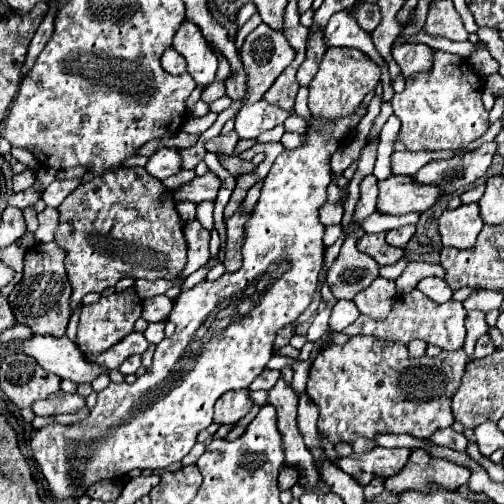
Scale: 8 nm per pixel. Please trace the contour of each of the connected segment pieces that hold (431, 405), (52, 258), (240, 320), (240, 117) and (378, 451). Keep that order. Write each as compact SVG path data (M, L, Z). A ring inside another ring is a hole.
M352 336L344 346L330 344L318 352L318 358L310 366L306 394L320 408L318 430L324 432L332 444L338 438L352 442L360 436L372 438L376 432L386 434L410 434L416 438L430 438L440 428L450 428L454 416L450 410L450 398L460 386L460 378L466 366L466 352L458 348L454 352L442 350L438 356L410 358L406 346L388 344L374 336Z
M34 244L26 254L24 278L8 296L10 308L18 320L18 324L26 324L32 328L34 334L50 334L50 336L64 336L68 320L70 320L70 296L72 284L66 276L64 268L66 252L58 248L58 244Z
M362 104L354 116L336 122L312 118L312 126L306 132L306 142L300 148L284 150L276 158L272 170L264 178L260 200L244 226L242 268L232 274L226 272L214 282L202 280L174 300L168 320L176 324L176 332L156 346L152 366L134 384L122 382L104 388L98 394L98 402L90 410L90 416L76 424L62 426L52 422L34 432L30 446L54 496L78 498L86 494L88 486L102 478L120 480L134 468L162 470L174 462L182 462L182 458L196 444L198 432L212 424L214 402L228 390L248 388L252 380L266 368L268 360L272 358L272 344L278 330L292 324L314 298L318 274L324 262L322 236L326 226L320 222L320 208L328 202L326 188L332 182L330 156L336 152L340 142L344 142L356 130L364 114L366 106Z
M260 100L256 104L242 106L242 110L236 114L236 132L240 138L258 138L262 132L282 124L292 112L286 112L282 108L274 108L274 104L266 104L266 100Z
M376 446L368 452L356 454L352 452L350 456L336 458L334 464L356 478L362 484L368 484L374 476L394 476L400 472L400 468L406 464L410 456L408 448L382 448Z

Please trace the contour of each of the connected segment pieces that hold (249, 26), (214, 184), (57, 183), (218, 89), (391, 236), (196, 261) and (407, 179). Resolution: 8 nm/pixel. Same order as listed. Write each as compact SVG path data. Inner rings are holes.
M254 14L240 30L238 30L238 34L236 34L236 40L234 40L234 44L236 44L236 48L242 48L242 42L246 40L246 36L256 28L256 26L260 26L262 24L262 18L258 16L258 14Z
M208 170L204 176L198 176L190 184L184 184L180 192L174 196L174 200L176 202L190 200L194 204L204 200L216 200L216 194L220 188L222 188L222 180L212 170Z
M54 180L54 182L44 190L42 200L46 202L46 206L56 208L58 204L62 204L62 200L64 200L74 188L78 188L78 184L80 184L80 180Z
M210 84L210 86L206 86L206 90L202 92L202 100L204 100L206 104L212 104L214 100L222 98L224 94L226 94L226 90L222 88L222 84Z
M402 226L400 230L388 230L386 232L386 242L392 246L400 246L404 248L408 244L408 240L414 236L416 228L414 226Z
M192 220L184 226L184 236L186 236L186 242L188 242L188 260L186 260L186 266L180 274L182 278L196 272L210 258L210 250L208 250L210 232L198 220Z
M390 176L386 180L380 180L378 188L380 194L376 210L386 214L422 214L442 196L442 188L436 184L420 186L412 176Z

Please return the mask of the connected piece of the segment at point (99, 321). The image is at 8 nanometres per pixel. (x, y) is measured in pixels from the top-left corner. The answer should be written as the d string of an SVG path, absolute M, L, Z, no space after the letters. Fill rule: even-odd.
M128 288L124 292L114 292L112 296L102 296L96 304L82 306L80 312L80 324L76 334L76 344L82 352L88 354L102 354L122 338L126 338L134 330L134 322L142 314L142 300L138 298L134 288Z

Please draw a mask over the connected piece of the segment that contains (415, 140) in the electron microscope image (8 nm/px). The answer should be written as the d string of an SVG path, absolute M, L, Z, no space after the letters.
M438 50L434 54L434 68L428 74L412 76L406 80L406 90L402 94L394 94L392 106L394 114L400 118L400 134L398 140L406 146L410 152L440 152L440 150L460 150L472 144L474 140L482 138L490 126L488 122L488 110L482 104L482 78L472 70L472 66L448 52Z

